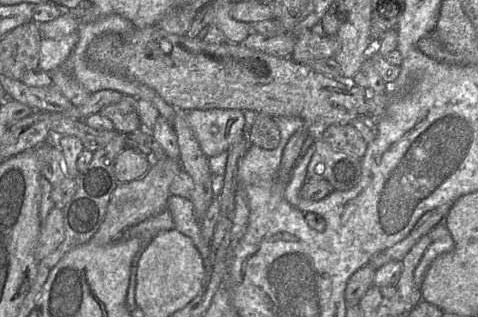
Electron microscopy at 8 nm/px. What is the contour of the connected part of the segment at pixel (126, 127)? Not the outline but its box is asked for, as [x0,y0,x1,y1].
[99,95,143,134]

